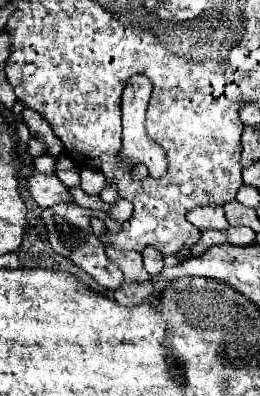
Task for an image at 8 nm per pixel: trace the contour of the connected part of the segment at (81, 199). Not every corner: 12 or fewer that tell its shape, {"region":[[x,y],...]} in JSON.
{"region":[[78,186],[68,188],[72,200],[84,208],[108,210],[100,196],[90,198]]}

